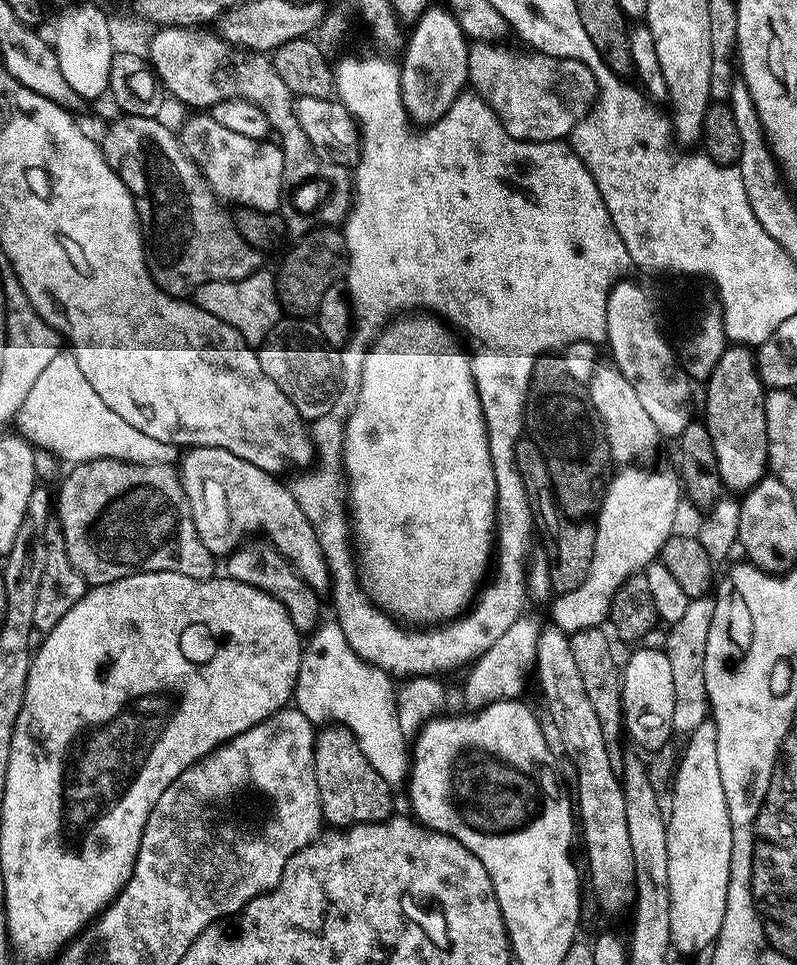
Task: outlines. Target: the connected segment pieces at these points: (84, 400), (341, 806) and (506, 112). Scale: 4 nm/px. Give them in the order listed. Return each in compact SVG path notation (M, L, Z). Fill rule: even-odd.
M61 350L50 361L50 366L30 389L22 410L18 410L14 421L15 431L41 453L49 452L60 460L69 460L69 465L84 464L88 460L123 460L126 464L170 464L178 460L178 448L175 444L158 442L134 430L126 418L118 418L102 398L86 382L86 374L78 366L71 351Z
M324 726L316 732L314 774L318 778L322 814L333 829L353 828L355 824L379 824L393 815L393 789L370 766L349 728Z
M473 43L467 56L467 81L494 111L503 129L515 140L530 140L533 144L547 140L563 141L572 128L594 107L598 91L591 84L588 64L583 60L571 60L561 56L548 56L535 50L514 52L502 44Z

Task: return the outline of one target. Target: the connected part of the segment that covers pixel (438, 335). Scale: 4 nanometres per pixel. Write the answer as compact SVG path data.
M404 314L393 319L372 341L358 365L360 389L356 392L356 405L352 413L347 413L342 425L342 472L348 487L346 504L350 509L350 528L358 549L358 579L364 591L383 611L404 622L444 622L463 613L473 603L482 581L489 575L490 561L494 556L496 479L488 450L488 425L484 423L484 412L480 408L474 370L468 366L467 358L460 353L459 346L452 341L447 330L439 319L428 314Z

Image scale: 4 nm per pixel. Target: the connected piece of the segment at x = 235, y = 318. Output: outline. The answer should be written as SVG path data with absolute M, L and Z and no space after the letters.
M271 271L252 272L241 280L219 280L206 282L194 293L194 303L202 310L214 314L214 318L222 318L248 343L259 346L264 343L272 327L282 316L280 301L276 298L276 283Z

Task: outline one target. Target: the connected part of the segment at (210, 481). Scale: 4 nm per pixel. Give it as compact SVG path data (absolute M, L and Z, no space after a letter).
M196 447L185 451L179 461L178 471L180 473L180 485L182 485L184 492L183 497L188 501L196 533L209 555L220 556L220 558L227 557L241 545L244 531L262 532L261 535L267 542L287 559L306 588L312 588L320 596L329 593L331 572L328 571L324 552L320 550L320 544L316 540L312 526L296 504L296 500L292 498L289 487L278 481L281 479L278 479L273 473L254 466L252 462L240 458L232 451L223 450L221 447Z

